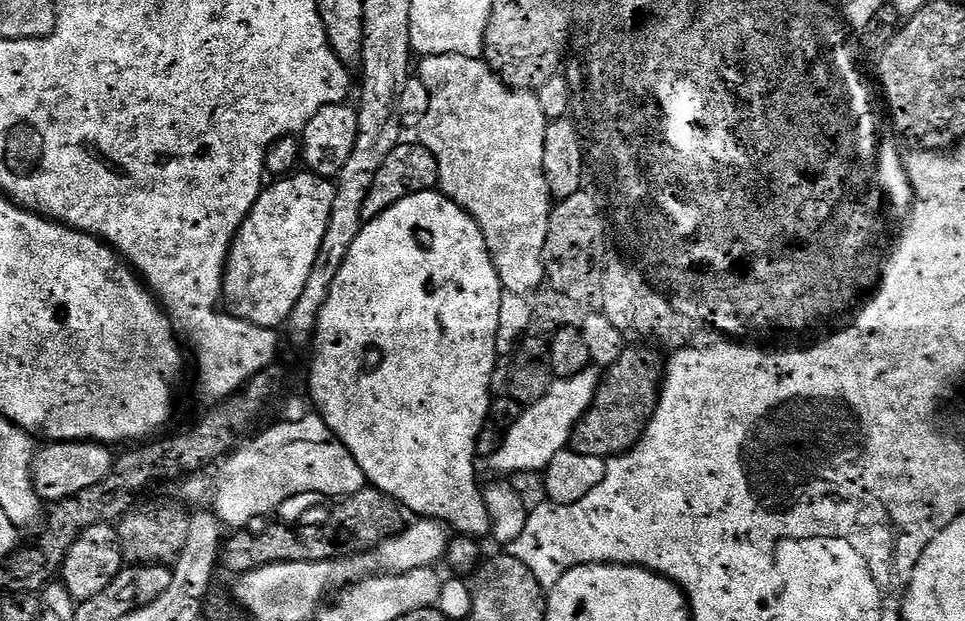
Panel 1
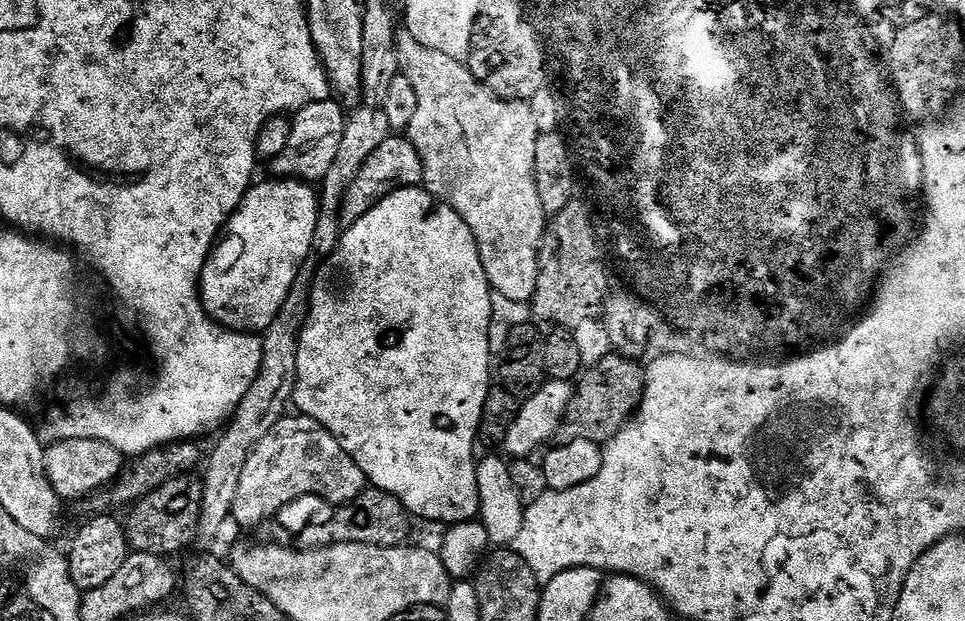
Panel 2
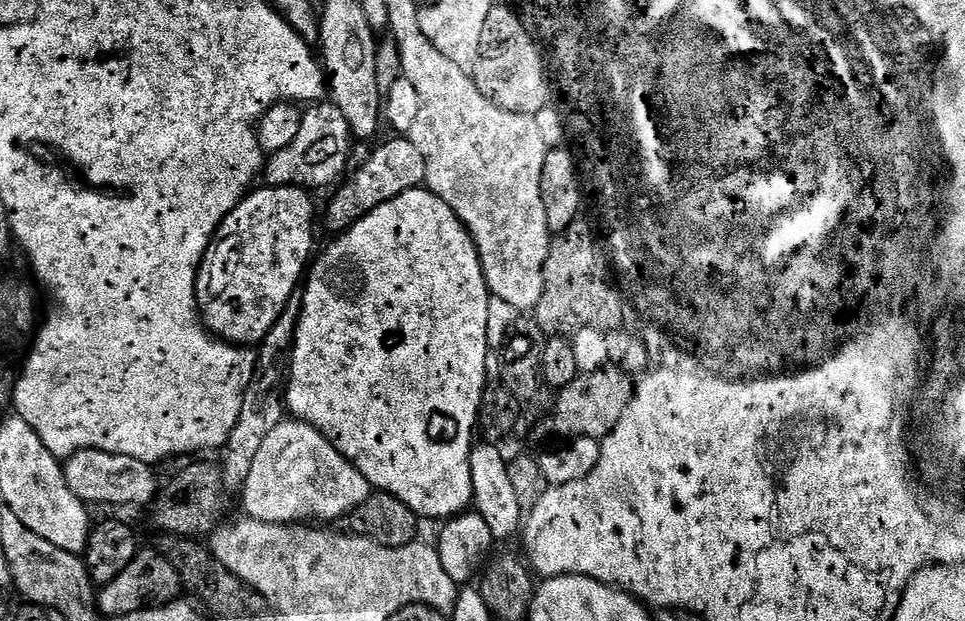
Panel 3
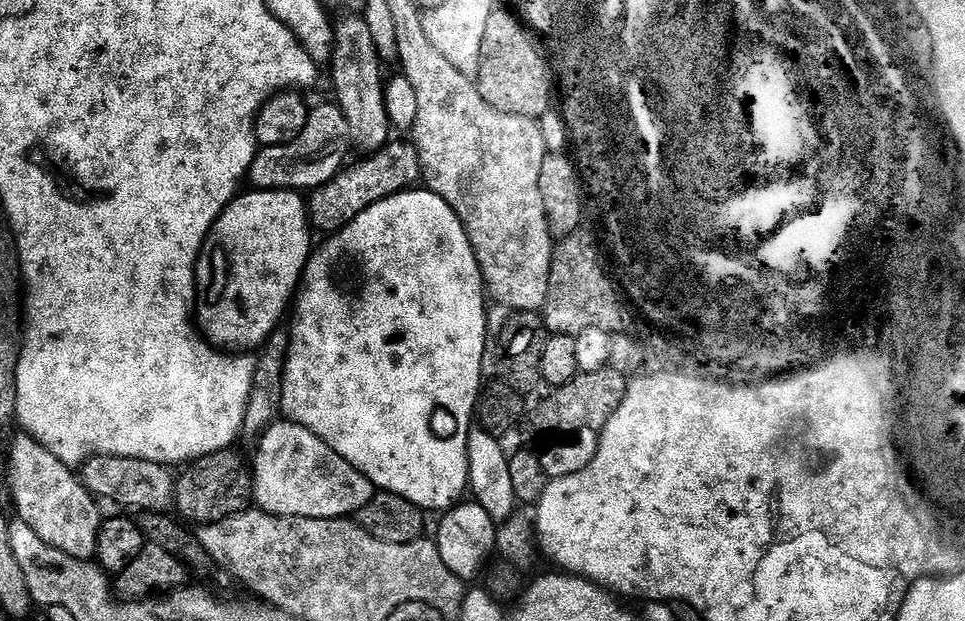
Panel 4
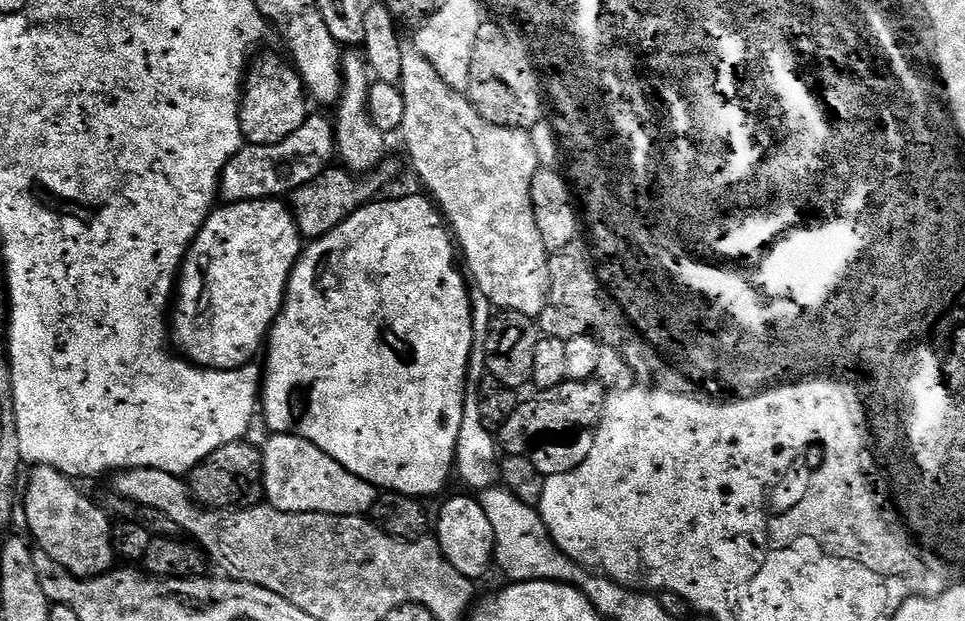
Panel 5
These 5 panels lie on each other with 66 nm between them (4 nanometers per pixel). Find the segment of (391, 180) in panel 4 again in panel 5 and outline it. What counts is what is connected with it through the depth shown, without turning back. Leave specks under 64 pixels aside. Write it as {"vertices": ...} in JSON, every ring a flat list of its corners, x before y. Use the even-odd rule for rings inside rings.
{"vertices":[[385,158,379,168,361,175,359,179,343,166,329,166,324,173,302,186,298,191,291,193,290,207,292,217,301,237,311,242,330,234,346,218,350,218,363,205,373,203,381,195,380,192,400,172,400,164,392,158],[360,180,360,184,358,181],[380,192,380,193,379,193]]}

